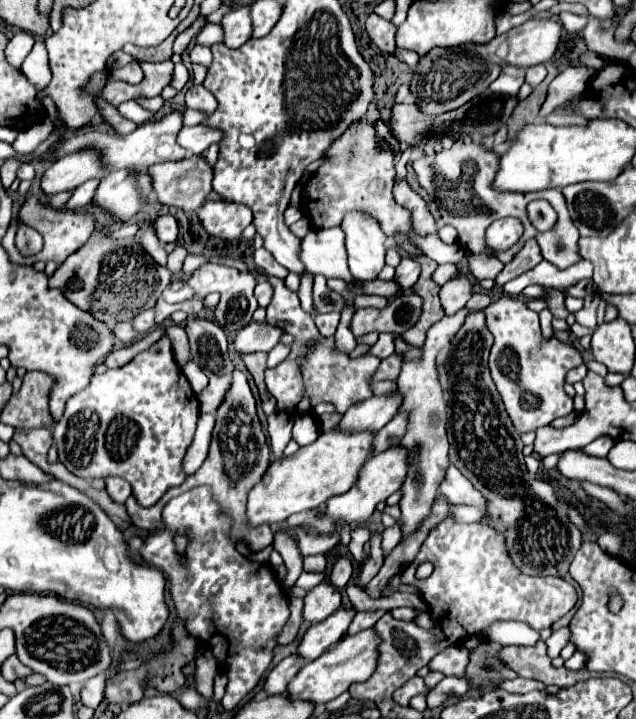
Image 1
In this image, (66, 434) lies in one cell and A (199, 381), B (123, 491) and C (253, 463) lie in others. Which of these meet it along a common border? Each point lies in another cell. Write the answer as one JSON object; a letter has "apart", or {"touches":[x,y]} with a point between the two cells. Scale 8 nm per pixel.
{"A":{"touches":[188,380]},"B":{"touches":[122,478]},"C":{"touches":[160,497]}}

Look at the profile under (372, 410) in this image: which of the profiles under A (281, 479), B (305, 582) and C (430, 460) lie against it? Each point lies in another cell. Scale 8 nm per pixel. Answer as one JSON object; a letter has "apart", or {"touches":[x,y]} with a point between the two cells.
{"A":{"touches":[353,432]},"B":"apart","C":{"touches":[401,399]}}

